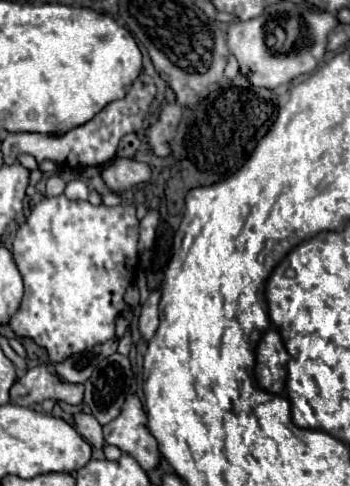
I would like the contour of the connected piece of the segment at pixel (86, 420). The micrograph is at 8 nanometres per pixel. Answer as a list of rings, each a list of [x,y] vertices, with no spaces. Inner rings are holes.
[[[75,413],[73,415],[73,421],[75,421],[75,429],[81,437],[85,437],[93,447],[103,447],[103,431],[101,431],[101,425],[99,421],[93,417],[93,415],[87,415],[87,413]]]

